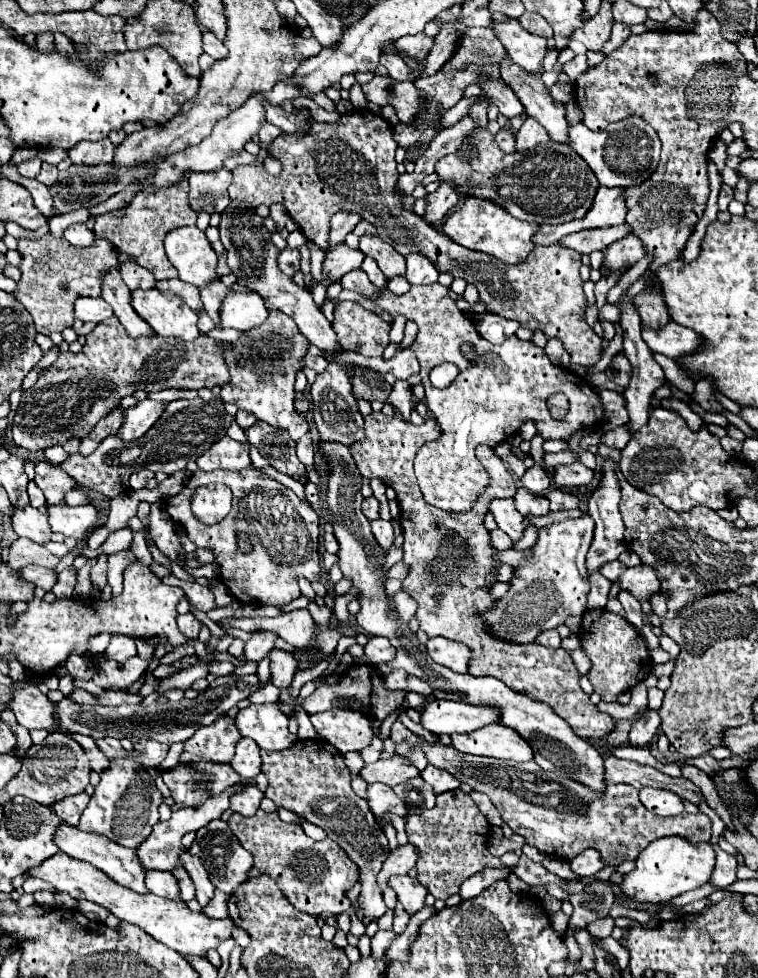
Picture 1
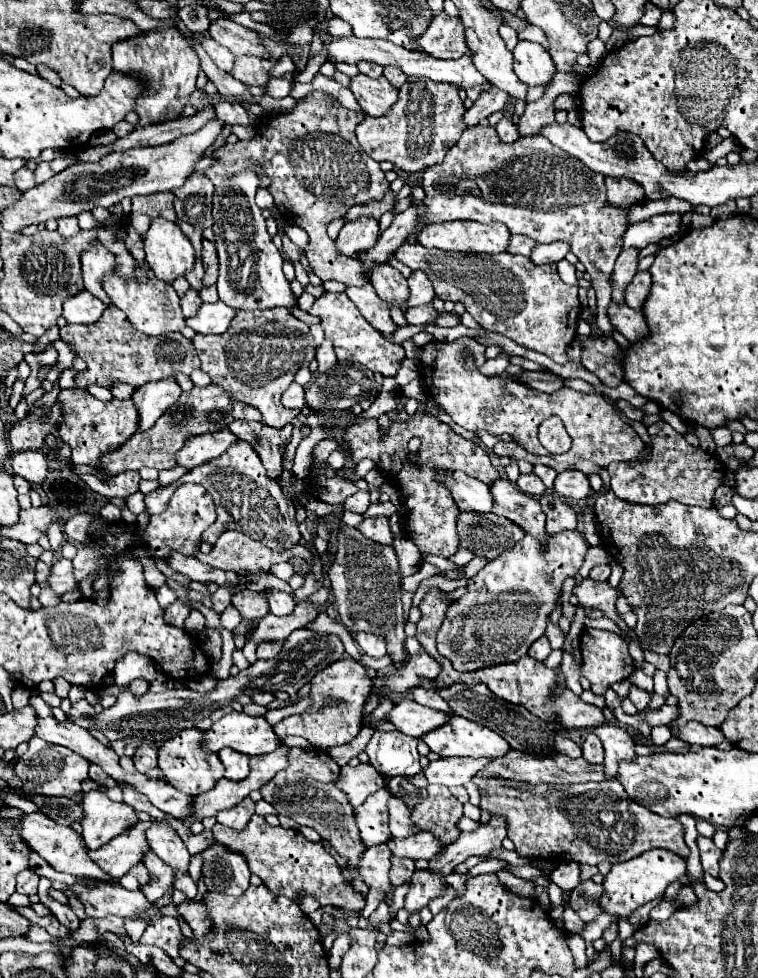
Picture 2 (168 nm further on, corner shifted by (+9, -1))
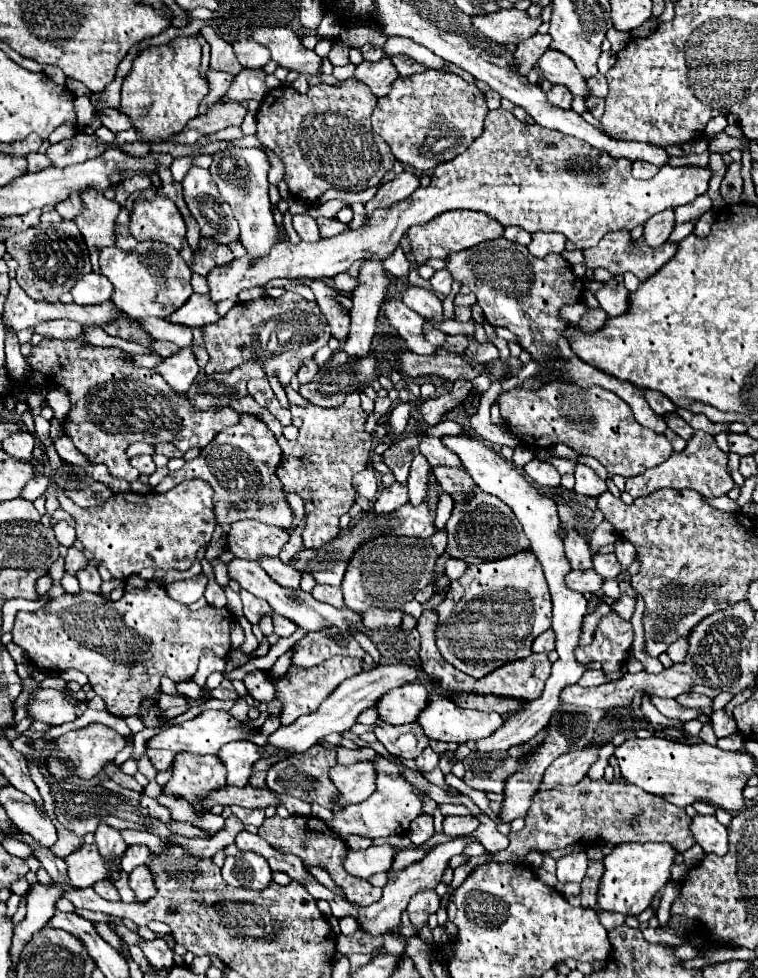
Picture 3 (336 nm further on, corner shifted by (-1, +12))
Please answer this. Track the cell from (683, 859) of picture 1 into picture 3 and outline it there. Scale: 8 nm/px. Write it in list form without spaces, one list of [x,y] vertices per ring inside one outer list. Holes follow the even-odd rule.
[[[628,843],[616,845],[610,855],[604,857],[604,875],[598,891],[598,907],[622,915],[638,915],[650,907],[652,897],[670,881],[670,867],[678,855],[672,845],[664,843]]]

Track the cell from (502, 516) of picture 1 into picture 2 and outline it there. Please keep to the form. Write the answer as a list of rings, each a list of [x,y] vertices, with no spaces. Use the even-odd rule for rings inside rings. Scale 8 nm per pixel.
[[[434,470],[434,480],[438,480],[450,490],[454,502],[464,512],[490,512],[494,504],[488,486],[476,478],[470,478],[468,474]]]

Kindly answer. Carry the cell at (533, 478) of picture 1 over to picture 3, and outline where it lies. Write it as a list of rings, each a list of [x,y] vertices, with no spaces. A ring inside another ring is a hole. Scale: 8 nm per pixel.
[[[532,459],[530,463],[524,465],[524,473],[542,487],[550,487],[550,489],[560,487],[560,473],[546,461]]]

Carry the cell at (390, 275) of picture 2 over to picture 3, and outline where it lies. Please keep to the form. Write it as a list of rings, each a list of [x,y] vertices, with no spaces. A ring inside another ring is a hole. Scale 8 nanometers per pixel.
[[[404,281],[400,299],[406,307],[420,313],[422,317],[442,321],[442,301],[430,289],[422,289],[422,287],[416,287],[416,285],[410,285],[408,281]]]

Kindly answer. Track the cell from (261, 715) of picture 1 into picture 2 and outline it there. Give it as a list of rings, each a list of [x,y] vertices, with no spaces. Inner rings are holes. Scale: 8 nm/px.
[[[230,712],[204,732],[204,752],[220,752],[222,748],[238,750],[246,756],[268,754],[276,750],[278,738],[264,718],[252,718],[244,712]]]

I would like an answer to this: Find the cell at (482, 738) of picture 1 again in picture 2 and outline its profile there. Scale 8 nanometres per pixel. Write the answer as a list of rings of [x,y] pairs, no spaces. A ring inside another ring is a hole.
[[[452,716],[452,722],[424,734],[422,740],[438,756],[472,756],[472,758],[500,758],[510,746],[490,728],[470,722],[462,716]]]

